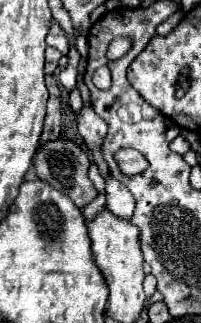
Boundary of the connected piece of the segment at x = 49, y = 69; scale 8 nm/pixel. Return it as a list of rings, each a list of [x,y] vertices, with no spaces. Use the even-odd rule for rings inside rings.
[[[52,47],[46,49],[46,67],[44,67],[46,73],[54,73],[54,69],[58,67],[60,57],[62,57],[62,53],[58,49],[52,49]]]

